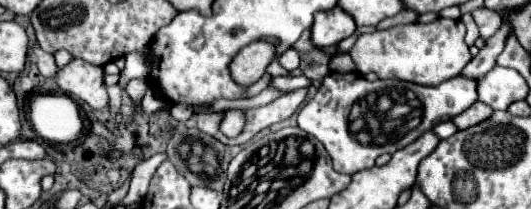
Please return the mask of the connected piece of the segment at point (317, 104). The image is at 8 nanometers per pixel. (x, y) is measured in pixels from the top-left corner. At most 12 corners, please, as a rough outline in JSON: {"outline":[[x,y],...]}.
{"outline":[[327,73],[299,111],[339,173],[373,167],[477,101],[439,85]]}

